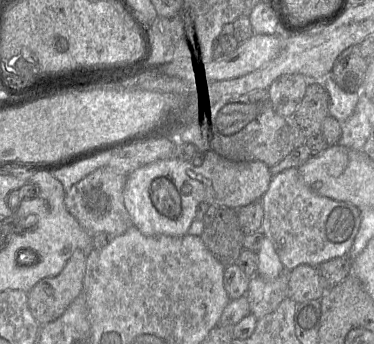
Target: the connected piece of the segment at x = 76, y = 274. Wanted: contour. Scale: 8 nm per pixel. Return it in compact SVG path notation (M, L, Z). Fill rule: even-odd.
M75 250L61 272L40 280L27 292L29 310L40 328L59 318L82 293L86 257Z

